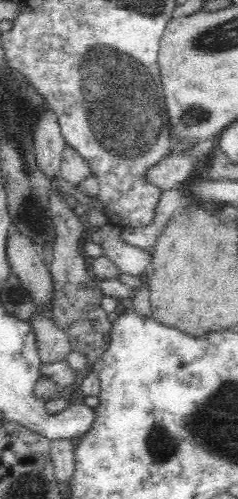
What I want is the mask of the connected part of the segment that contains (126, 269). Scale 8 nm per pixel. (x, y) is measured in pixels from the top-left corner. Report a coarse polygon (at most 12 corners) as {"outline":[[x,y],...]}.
{"outline":[[121,228],[88,230],[100,255],[131,276],[153,272],[152,252],[124,242]]}

